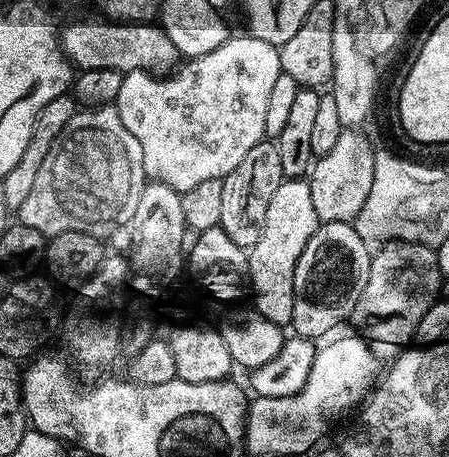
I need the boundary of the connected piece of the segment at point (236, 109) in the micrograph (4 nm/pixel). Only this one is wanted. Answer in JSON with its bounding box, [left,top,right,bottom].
[114,33,281,193]

